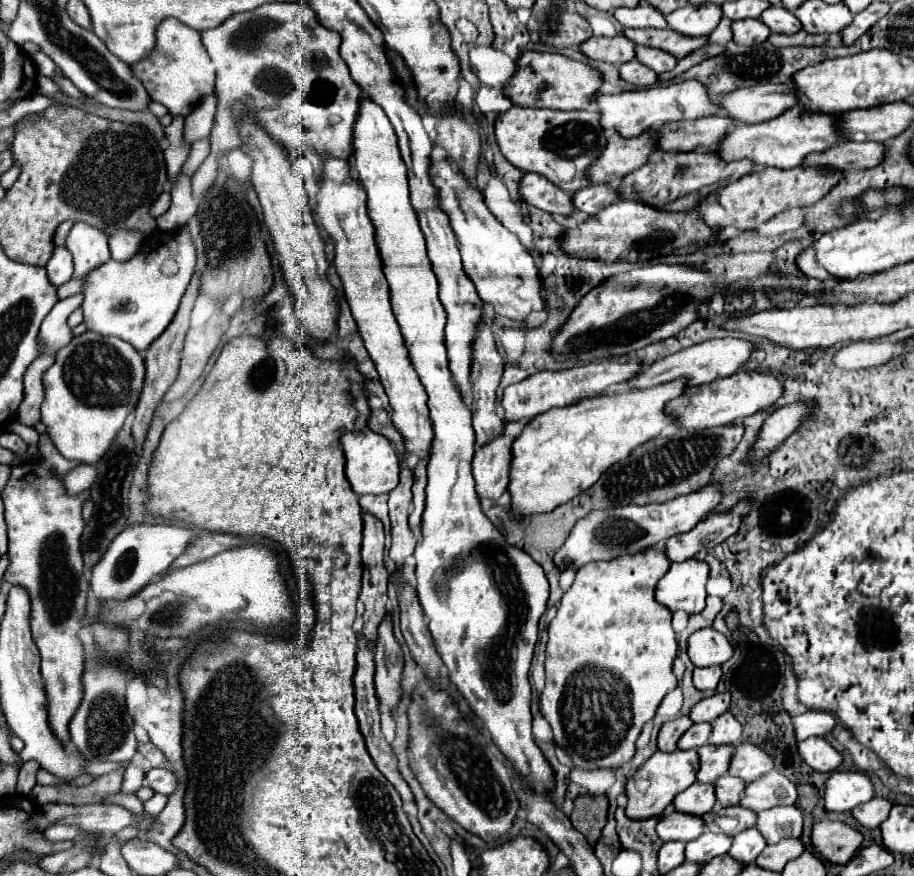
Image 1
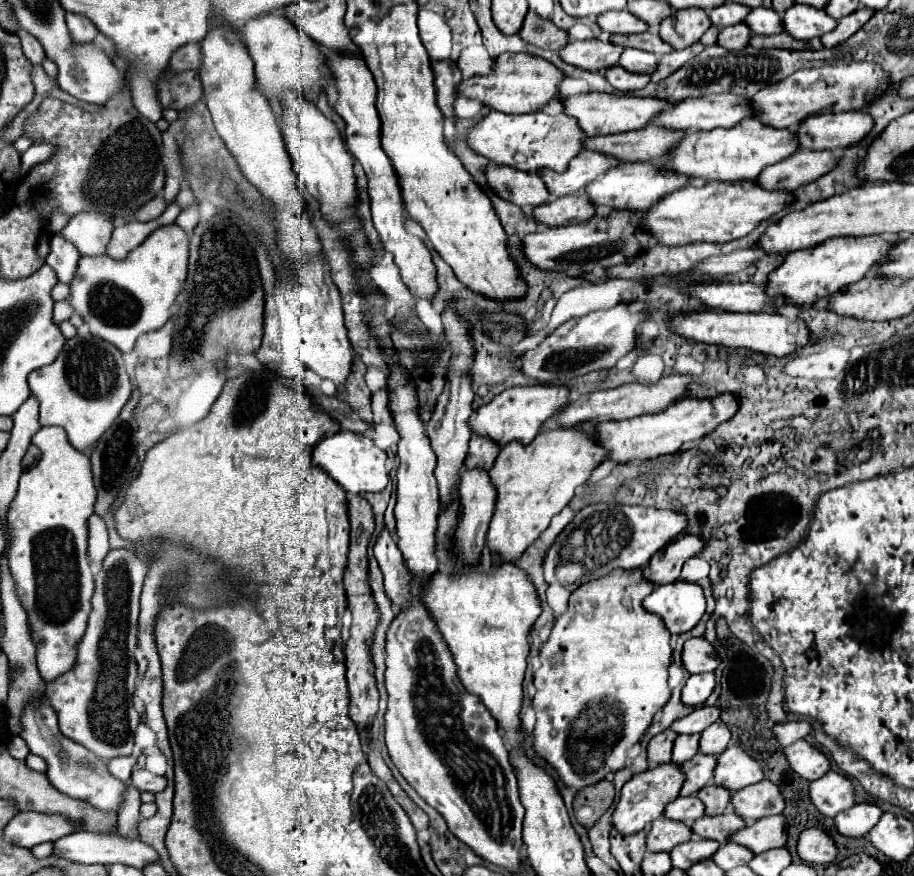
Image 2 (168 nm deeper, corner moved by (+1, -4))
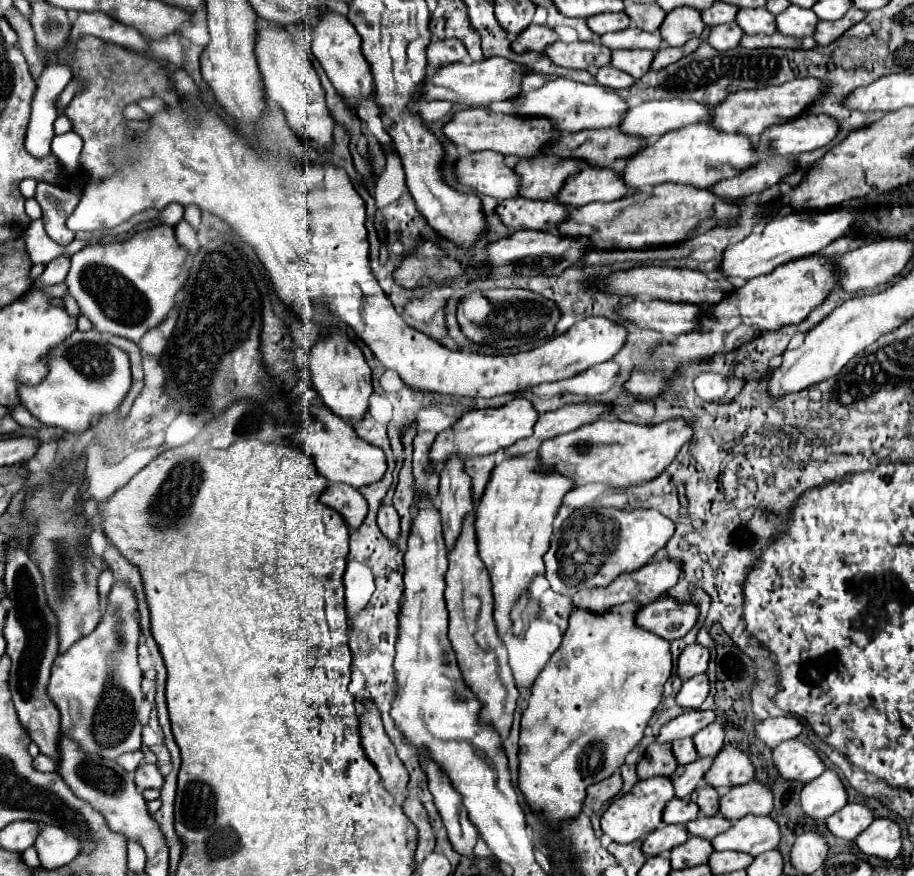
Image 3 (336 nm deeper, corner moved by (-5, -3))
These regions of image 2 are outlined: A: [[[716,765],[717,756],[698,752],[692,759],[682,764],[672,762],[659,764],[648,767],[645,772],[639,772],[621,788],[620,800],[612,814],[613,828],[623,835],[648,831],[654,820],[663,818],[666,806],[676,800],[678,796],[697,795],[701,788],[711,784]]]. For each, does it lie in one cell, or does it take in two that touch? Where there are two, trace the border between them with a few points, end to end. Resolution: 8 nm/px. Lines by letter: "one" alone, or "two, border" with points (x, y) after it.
A: two, border (679, 765), (683, 777), (679, 795)

